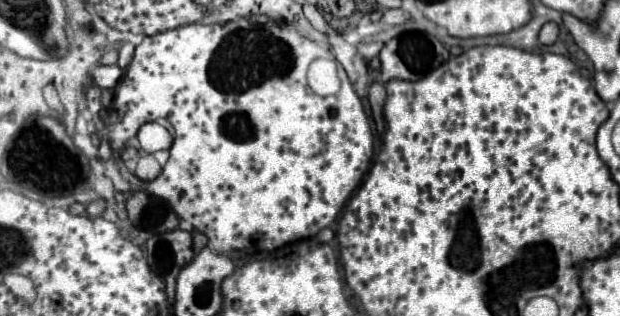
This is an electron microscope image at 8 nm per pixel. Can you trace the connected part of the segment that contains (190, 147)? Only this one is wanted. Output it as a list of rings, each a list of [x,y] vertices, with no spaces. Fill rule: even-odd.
[[[252,17],[252,19],[244,19],[244,21],[230,21],[224,25],[200,25],[200,23],[192,23],[192,25],[182,25],[170,31],[162,31],[158,35],[152,37],[144,37],[144,41],[136,47],[134,51],[134,59],[128,65],[128,69],[124,71],[124,77],[118,81],[118,85],[114,87],[114,107],[110,105],[108,111],[108,125],[106,125],[106,135],[114,153],[114,159],[122,171],[122,175],[134,183],[138,189],[160,197],[164,201],[168,201],[176,215],[180,219],[186,219],[194,225],[194,229],[198,229],[200,233],[204,233],[208,237],[208,247],[220,255],[228,255],[232,251],[242,251],[248,255],[254,255],[256,251],[274,251],[286,243],[298,241],[298,239],[306,239],[306,237],[314,237],[318,231],[330,227],[338,213],[342,211],[342,207],[346,205],[346,201],[350,199],[350,195],[360,187],[368,167],[370,167],[370,159],[372,159],[372,147],[374,147],[374,137],[372,137],[372,125],[368,115],[362,109],[362,103],[350,83],[350,79],[342,73],[342,87],[336,95],[330,97],[320,97],[316,95],[308,83],[306,83],[306,73],[308,67],[314,59],[318,57],[328,57],[328,49],[320,47],[318,43],[302,37],[294,25],[286,25],[286,23],[278,23],[278,21],[270,21],[266,17]],[[166,117],[174,129],[174,143],[170,149],[170,159],[166,163],[166,167],[162,169],[162,173],[154,179],[154,181],[140,181],[138,177],[134,177],[132,173],[128,173],[124,169],[124,161],[120,159],[120,151],[124,149],[124,143],[134,137],[138,133],[138,125],[146,123],[146,121],[154,121]]]

